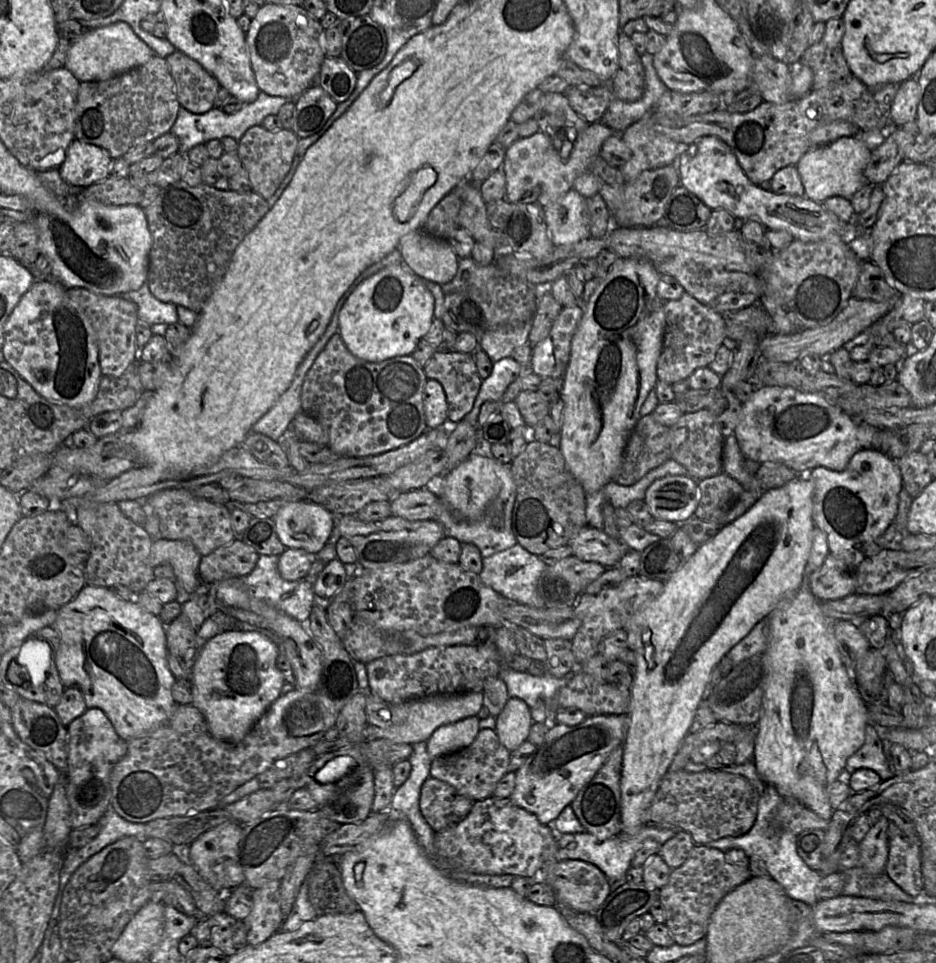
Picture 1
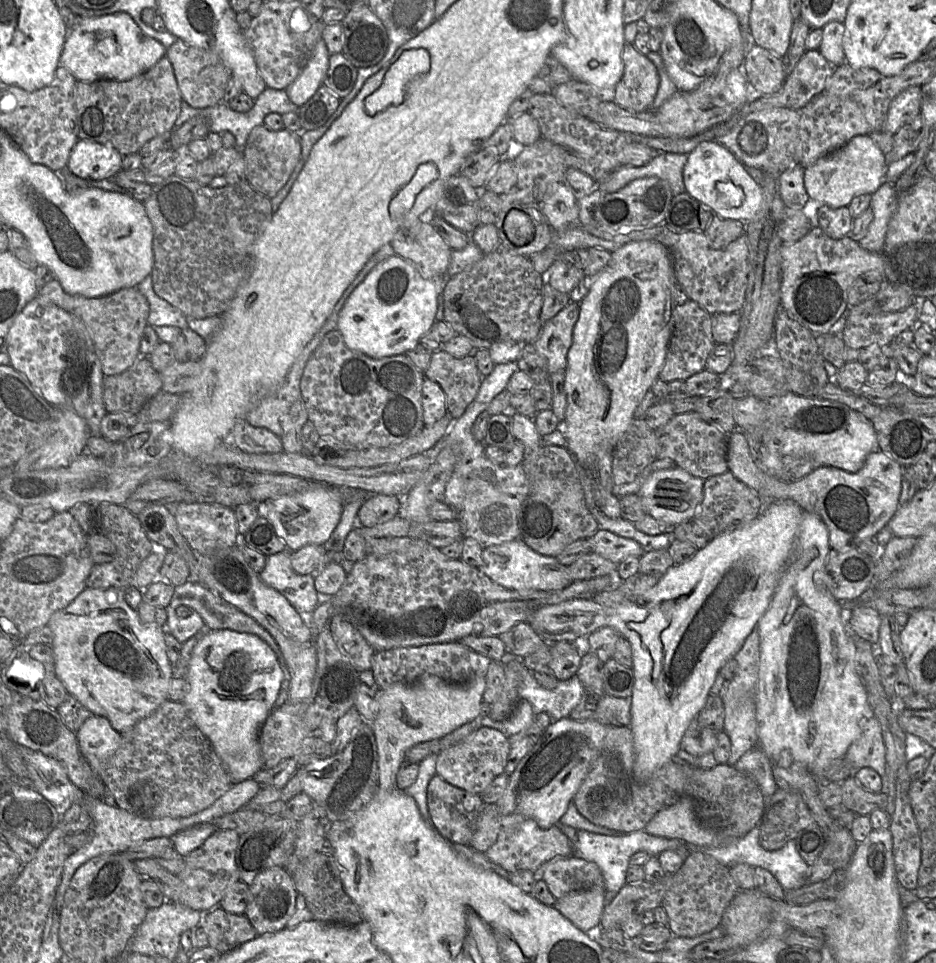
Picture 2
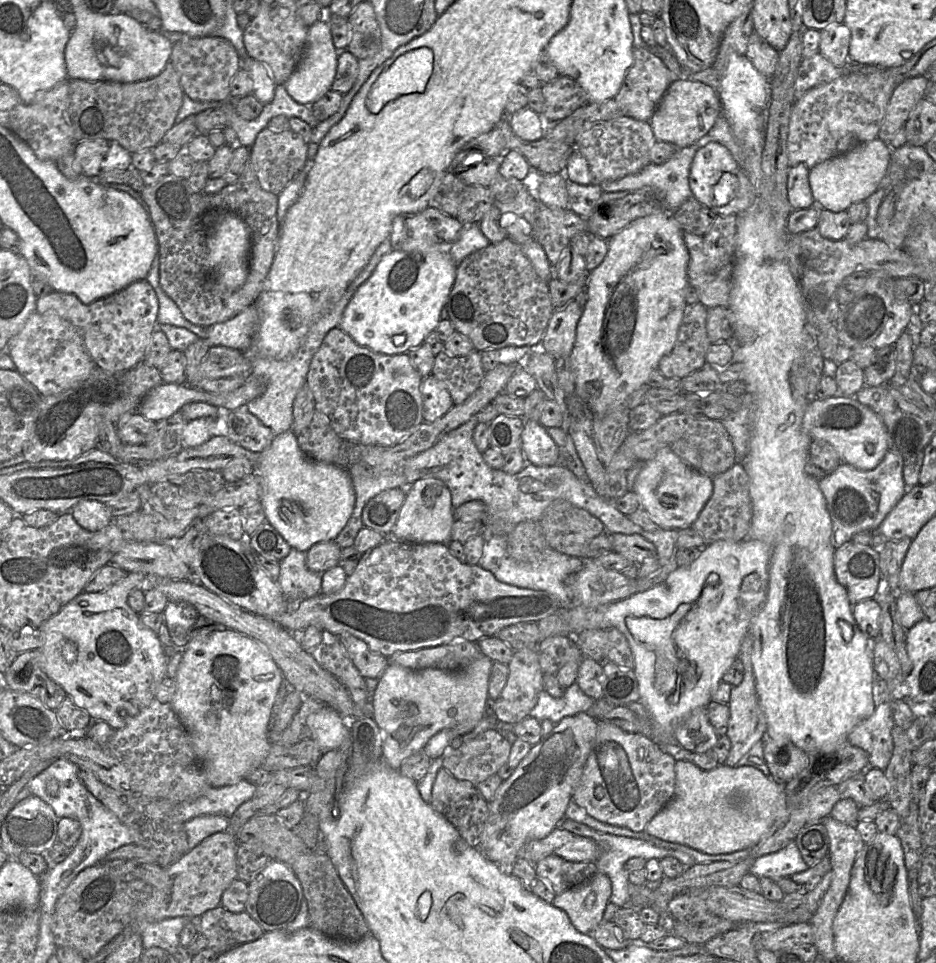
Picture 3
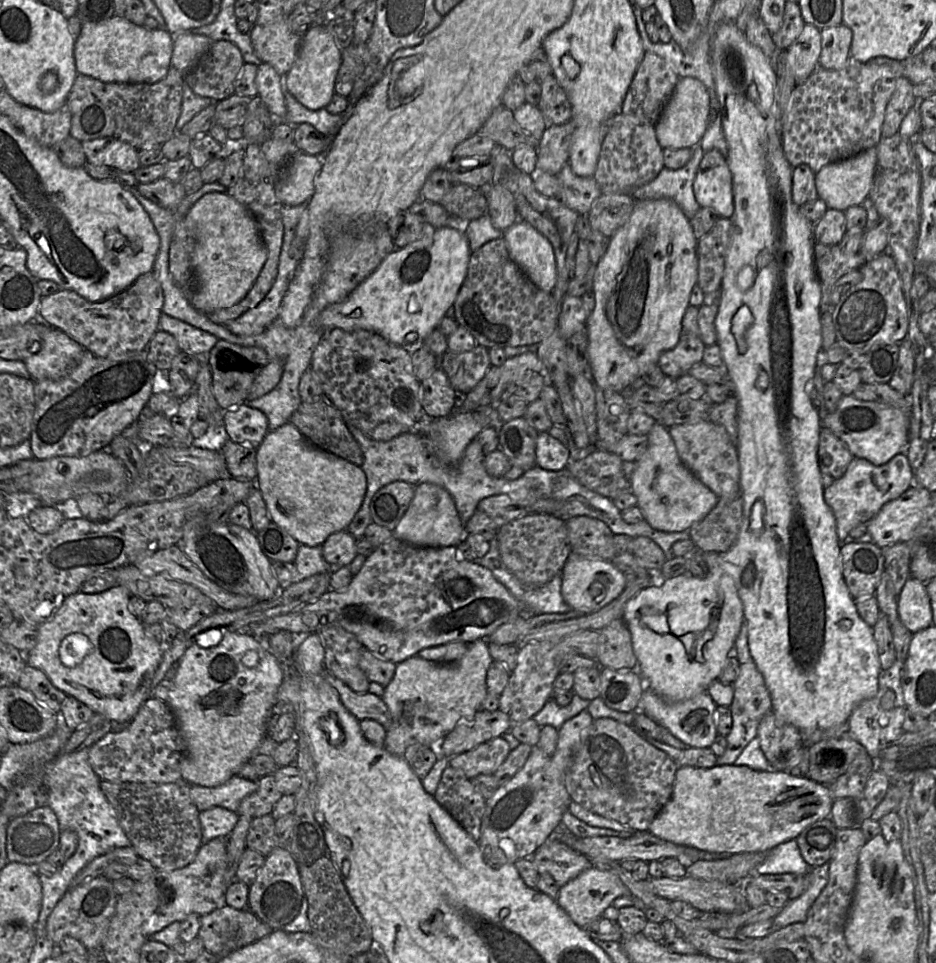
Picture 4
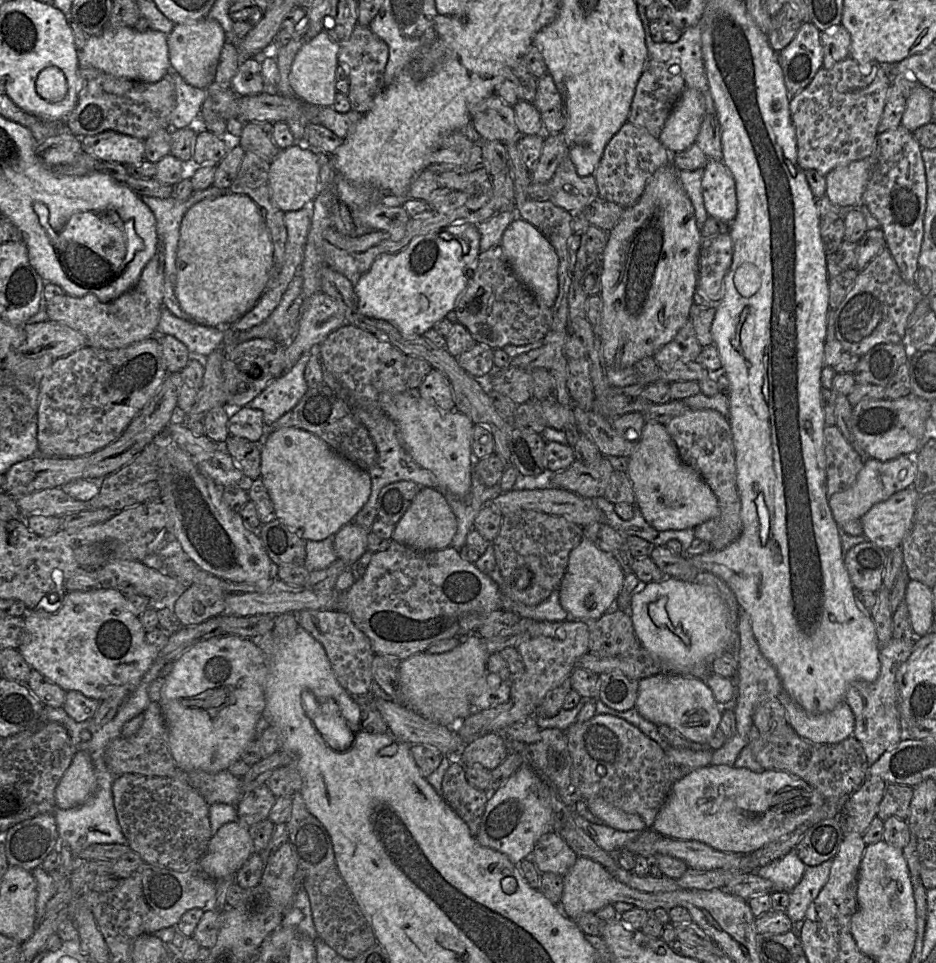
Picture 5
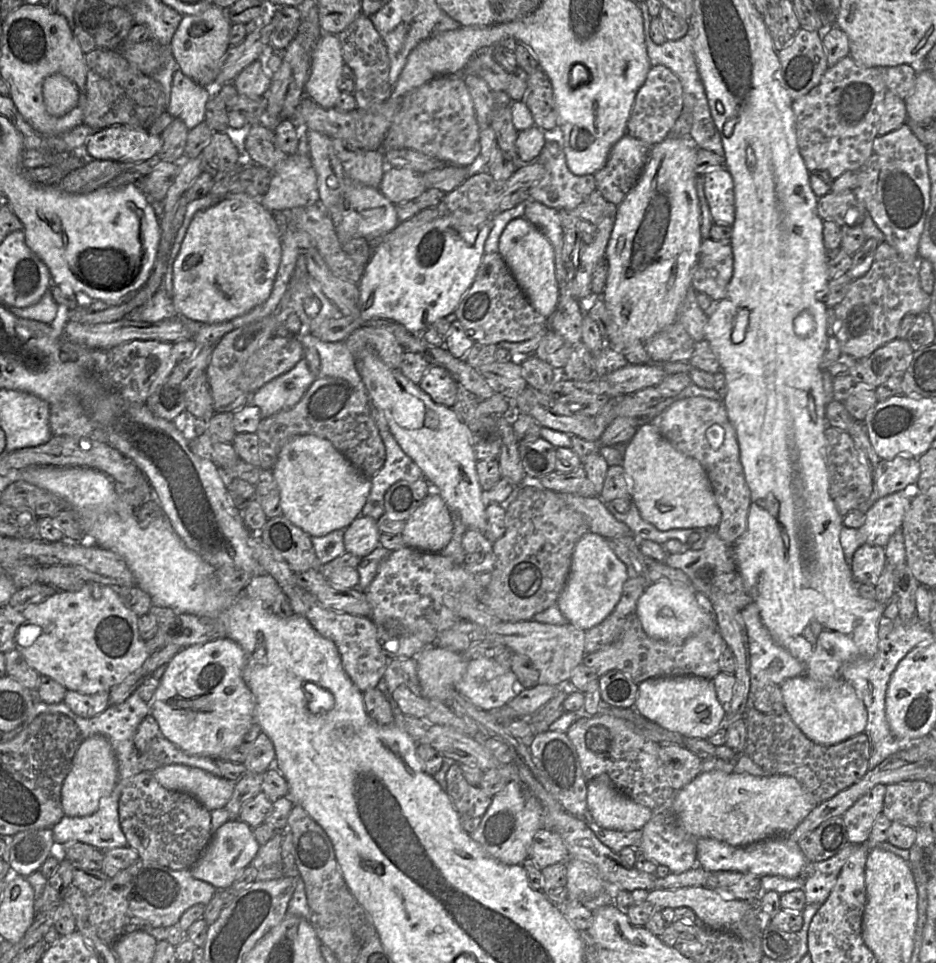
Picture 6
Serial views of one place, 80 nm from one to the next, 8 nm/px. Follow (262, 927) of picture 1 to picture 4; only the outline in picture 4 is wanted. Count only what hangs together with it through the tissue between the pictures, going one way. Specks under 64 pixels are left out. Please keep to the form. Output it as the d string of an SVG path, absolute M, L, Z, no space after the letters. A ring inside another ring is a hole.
M278 847L266 856L255 882L250 886L247 909L272 930L279 930L297 917L303 897L298 864L289 851Z

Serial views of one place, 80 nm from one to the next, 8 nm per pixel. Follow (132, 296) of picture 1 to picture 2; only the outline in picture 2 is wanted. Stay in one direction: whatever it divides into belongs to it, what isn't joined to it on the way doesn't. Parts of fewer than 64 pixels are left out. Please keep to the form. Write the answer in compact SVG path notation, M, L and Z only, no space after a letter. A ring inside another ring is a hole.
M151 274L136 287L149 303L148 325L152 327L174 326L180 329L189 328L186 316L177 307L160 298L154 292Z

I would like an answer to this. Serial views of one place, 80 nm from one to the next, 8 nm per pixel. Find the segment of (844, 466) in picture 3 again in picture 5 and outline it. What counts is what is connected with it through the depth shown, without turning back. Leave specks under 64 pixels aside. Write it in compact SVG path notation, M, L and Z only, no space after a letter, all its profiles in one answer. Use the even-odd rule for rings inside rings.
M901 455L890 461L865 458L854 483L847 489L829 496L829 505L839 527L853 519L862 518L875 504L913 486L917 475L916 455Z

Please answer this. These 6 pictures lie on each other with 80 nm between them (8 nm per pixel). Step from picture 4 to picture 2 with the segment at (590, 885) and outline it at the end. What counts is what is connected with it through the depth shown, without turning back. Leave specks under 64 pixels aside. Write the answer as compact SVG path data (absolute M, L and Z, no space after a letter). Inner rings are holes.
M605 888L571 892L553 905L565 918L585 933L600 928L600 919L605 907Z

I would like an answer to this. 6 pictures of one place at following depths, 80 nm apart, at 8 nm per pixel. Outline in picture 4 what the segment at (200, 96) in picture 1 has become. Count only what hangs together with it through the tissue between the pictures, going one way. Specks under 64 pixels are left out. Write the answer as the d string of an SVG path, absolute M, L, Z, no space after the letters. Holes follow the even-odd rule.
M217 40L186 74L184 82L192 91L216 102L234 93L234 82L244 61L239 48L230 41Z

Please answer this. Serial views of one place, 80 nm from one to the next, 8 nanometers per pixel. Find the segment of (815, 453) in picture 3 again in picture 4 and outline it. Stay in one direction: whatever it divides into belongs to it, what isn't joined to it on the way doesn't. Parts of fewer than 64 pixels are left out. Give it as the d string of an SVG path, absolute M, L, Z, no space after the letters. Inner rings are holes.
M821 428L818 443L818 461L825 488L845 474L854 458L841 439L828 428Z

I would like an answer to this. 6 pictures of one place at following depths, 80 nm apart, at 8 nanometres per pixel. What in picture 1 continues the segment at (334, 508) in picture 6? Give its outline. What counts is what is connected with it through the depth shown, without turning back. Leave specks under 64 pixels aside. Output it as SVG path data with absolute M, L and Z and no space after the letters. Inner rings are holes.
M311 501L287 503L272 519L286 548L303 549L311 554L322 549L335 525L334 514Z

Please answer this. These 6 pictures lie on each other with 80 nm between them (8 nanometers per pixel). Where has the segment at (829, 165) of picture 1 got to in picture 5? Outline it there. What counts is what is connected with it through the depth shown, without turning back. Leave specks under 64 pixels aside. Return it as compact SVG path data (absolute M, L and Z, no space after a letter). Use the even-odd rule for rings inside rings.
M871 156L831 170L826 176L826 196L841 208L862 205L871 170Z

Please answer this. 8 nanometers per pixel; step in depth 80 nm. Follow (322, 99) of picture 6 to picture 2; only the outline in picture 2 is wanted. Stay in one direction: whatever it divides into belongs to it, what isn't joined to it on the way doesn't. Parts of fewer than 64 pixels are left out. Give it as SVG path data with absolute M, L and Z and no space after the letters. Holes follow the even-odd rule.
M321 37L314 48L313 54L298 77L286 88L292 103L300 107L305 104L323 85L328 70L330 54Z

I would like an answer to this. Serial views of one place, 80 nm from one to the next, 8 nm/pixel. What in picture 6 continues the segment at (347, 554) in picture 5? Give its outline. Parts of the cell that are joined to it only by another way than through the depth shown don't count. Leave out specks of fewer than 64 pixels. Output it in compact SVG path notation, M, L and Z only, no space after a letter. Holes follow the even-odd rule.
M359 515L344 532L345 551L364 558L379 545L377 521L370 516Z

